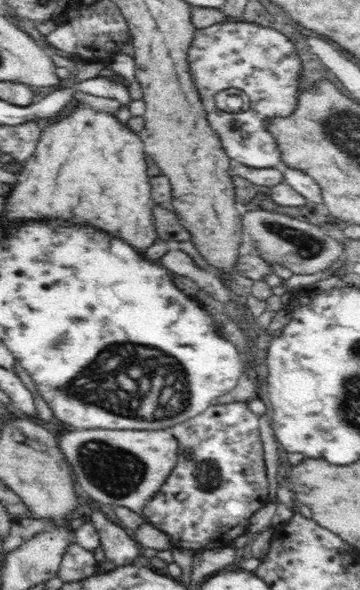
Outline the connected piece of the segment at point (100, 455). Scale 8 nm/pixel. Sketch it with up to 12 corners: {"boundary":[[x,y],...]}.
{"boundary":[[69,430],[95,502],[141,514],[179,460],[165,430]]}

